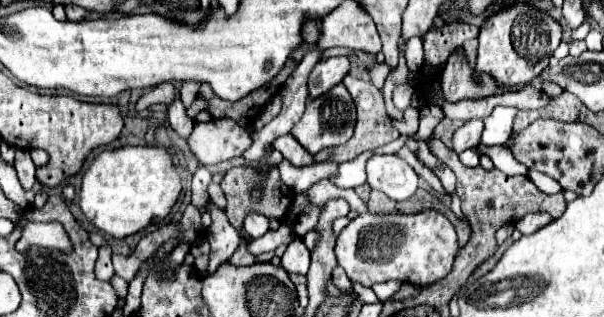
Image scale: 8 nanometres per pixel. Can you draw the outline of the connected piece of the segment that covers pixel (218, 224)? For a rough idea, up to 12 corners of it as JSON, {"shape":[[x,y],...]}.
{"shape":[[211,200],[207,276],[239,246],[239,234]]}

